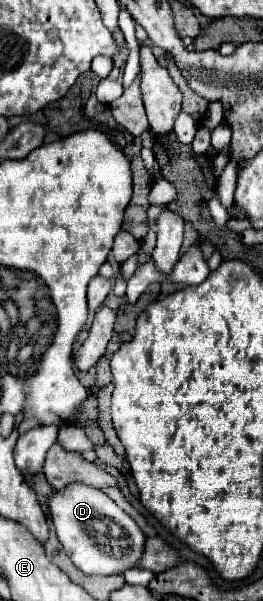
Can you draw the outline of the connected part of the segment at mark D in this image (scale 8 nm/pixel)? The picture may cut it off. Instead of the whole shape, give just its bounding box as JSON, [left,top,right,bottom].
[48,484,146,576]

